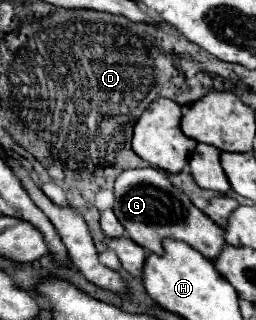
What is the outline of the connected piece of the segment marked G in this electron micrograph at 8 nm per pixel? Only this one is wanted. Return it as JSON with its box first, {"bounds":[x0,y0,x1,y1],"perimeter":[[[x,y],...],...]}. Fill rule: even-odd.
{"bounds":[114,168,226,260],"perimeter":[[[156,168],[124,170],[114,182],[114,214],[126,228],[130,240],[150,252],[162,252],[160,240],[164,236],[186,242],[196,248],[202,256],[214,260],[220,248],[226,244],[222,228],[216,226],[202,210],[198,210],[184,192],[170,194],[170,180]]]}

